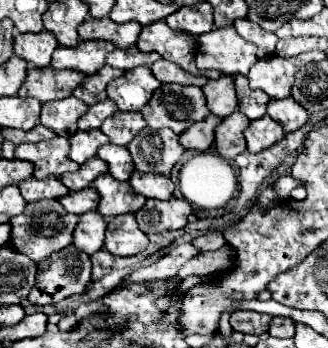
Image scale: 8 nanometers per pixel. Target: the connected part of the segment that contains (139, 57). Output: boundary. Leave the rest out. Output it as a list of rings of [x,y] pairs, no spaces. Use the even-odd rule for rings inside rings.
[[[131,46],[131,48],[115,48],[111,54],[107,54],[107,64],[113,66],[113,68],[121,68],[121,70],[131,70],[135,66],[141,66],[141,64],[151,64],[151,62],[157,62],[159,60],[159,54],[155,52],[139,52],[137,46]]]

